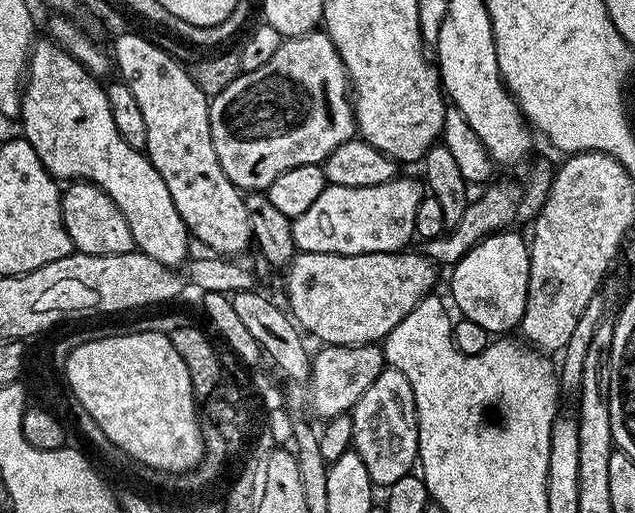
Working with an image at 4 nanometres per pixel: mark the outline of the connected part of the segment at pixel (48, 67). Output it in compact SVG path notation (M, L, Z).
M52 39L47 40L37 40L28 59L18 118L18 124L24 128L21 129L23 137L28 140L30 147L34 147L34 151L38 151L38 159L42 159L46 171L53 177L64 183L91 181L93 185L106 191L106 195L114 199L122 215L126 215L126 223L130 223L130 235L134 235L137 250L166 266L183 266L190 234L182 215L178 215L178 207L174 207L174 199L170 199L170 191L166 191L166 183L162 183L162 175L158 175L156 168L141 150L130 147L130 143L126 143L126 139L118 135L114 115L110 115L107 88L63 45Z

